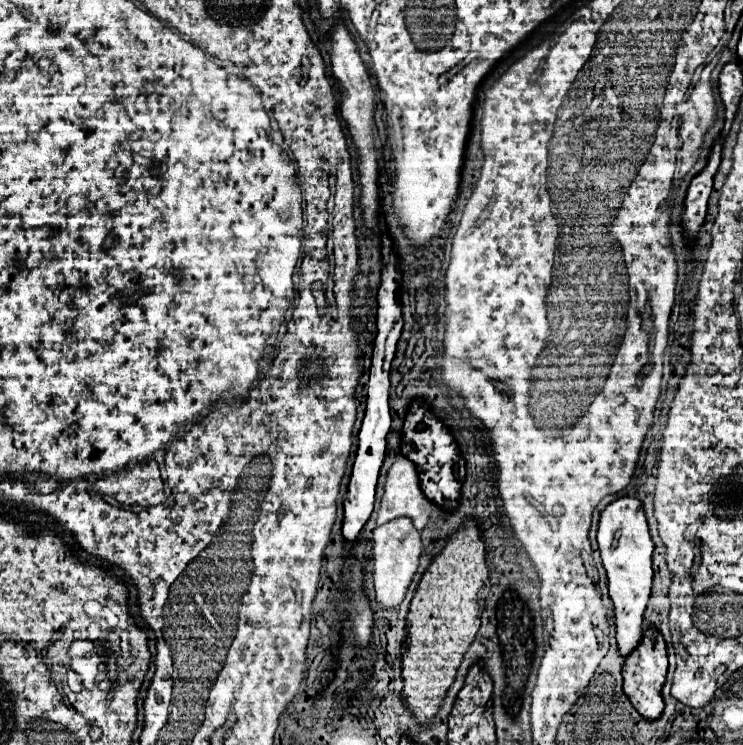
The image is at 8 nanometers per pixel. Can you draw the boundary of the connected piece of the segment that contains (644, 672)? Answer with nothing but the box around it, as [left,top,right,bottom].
[622,626,668,720]

